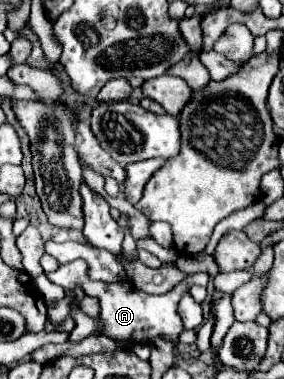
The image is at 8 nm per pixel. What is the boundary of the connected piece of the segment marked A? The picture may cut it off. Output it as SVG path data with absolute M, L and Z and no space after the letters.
M74 260L70 264L62 264L56 272L48 274L48 280L52 284L62 286L68 292L76 292L80 288L84 296L94 296L100 302L100 324L104 324L104 332L114 338L114 340L124 340L124 342L152 342L154 338L164 338L168 342L178 342L178 336L186 330L184 324L178 318L178 302L184 295L186 288L193 285L206 287L209 282L209 274L197 272L186 278L168 294L162 296L152 296L142 290L138 290L130 280L118 280L118 282L100 282L100 280L90 280L88 278L88 264L84 260Z

